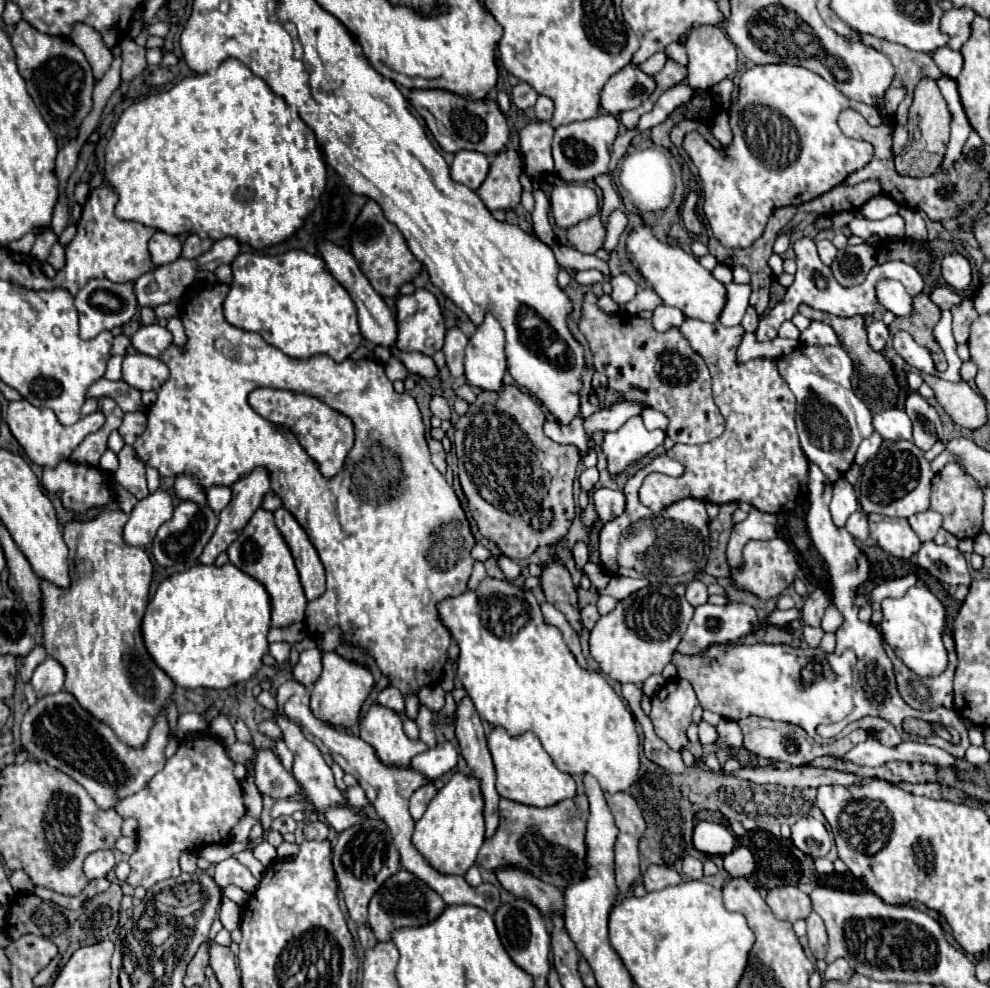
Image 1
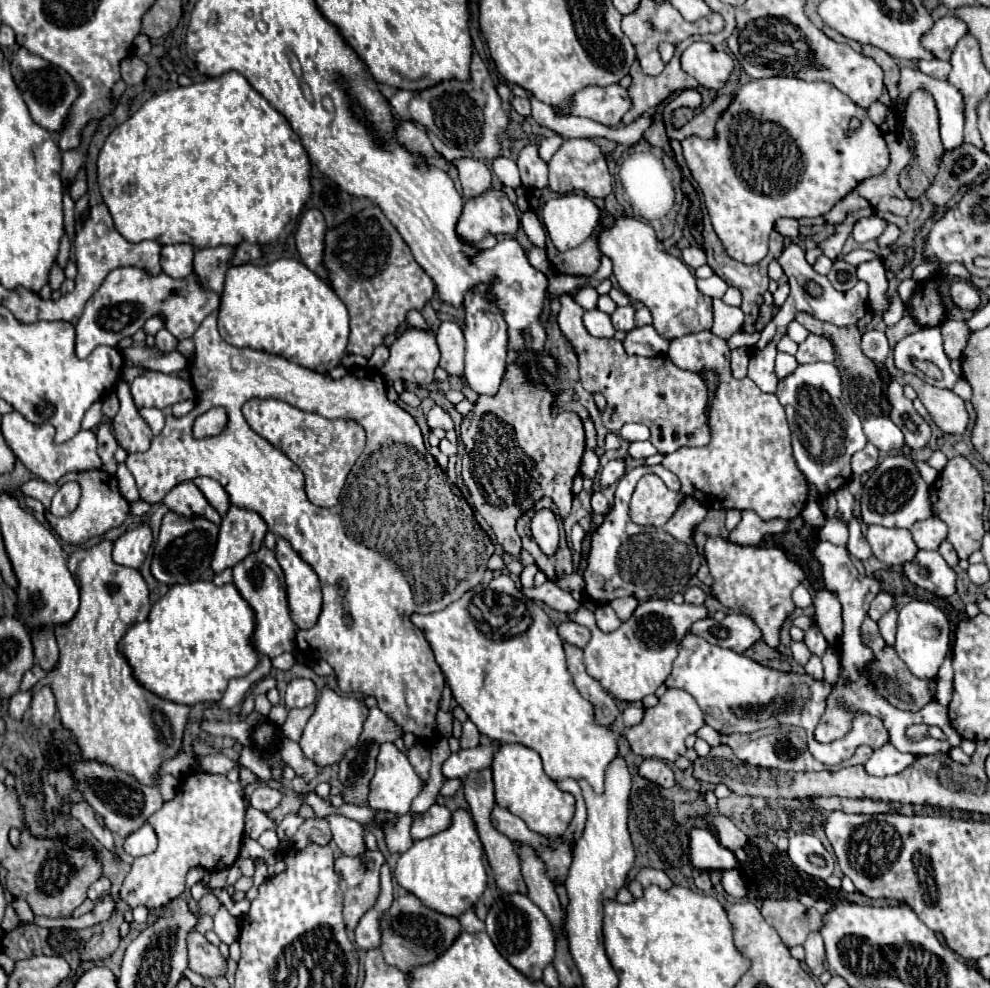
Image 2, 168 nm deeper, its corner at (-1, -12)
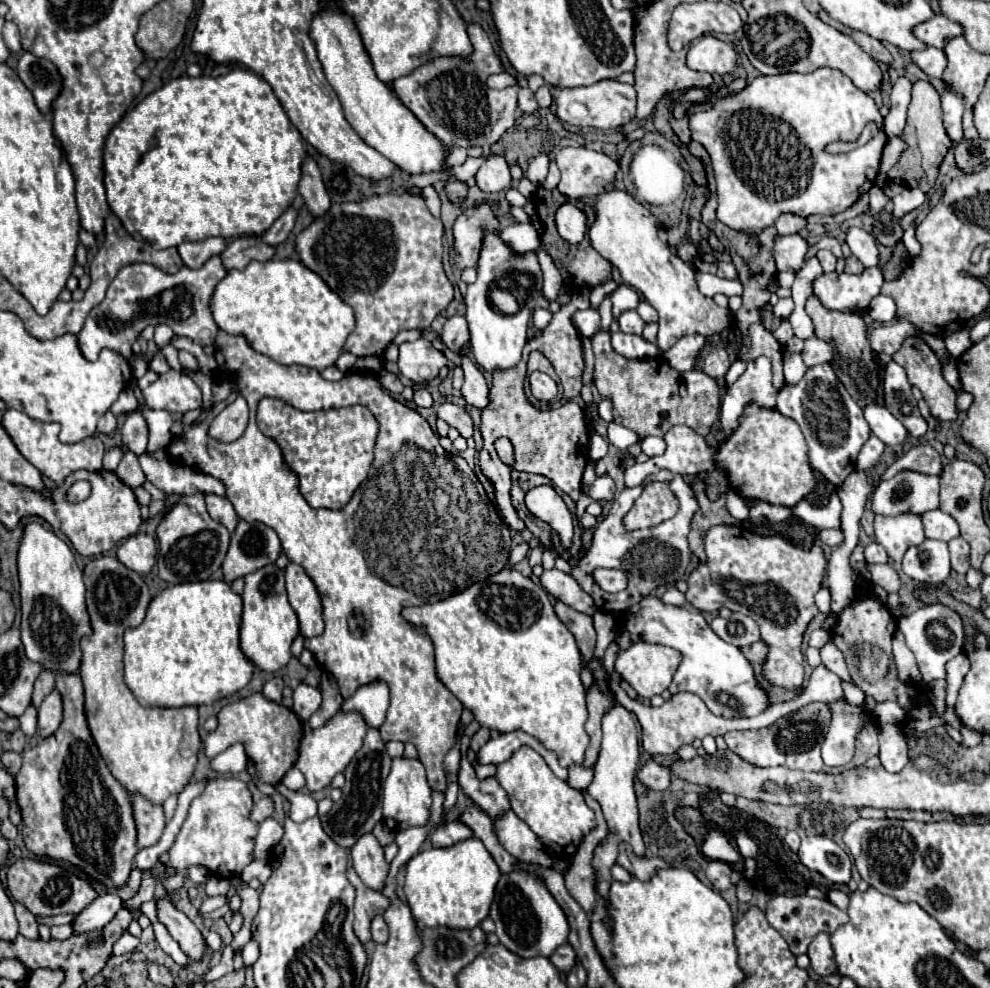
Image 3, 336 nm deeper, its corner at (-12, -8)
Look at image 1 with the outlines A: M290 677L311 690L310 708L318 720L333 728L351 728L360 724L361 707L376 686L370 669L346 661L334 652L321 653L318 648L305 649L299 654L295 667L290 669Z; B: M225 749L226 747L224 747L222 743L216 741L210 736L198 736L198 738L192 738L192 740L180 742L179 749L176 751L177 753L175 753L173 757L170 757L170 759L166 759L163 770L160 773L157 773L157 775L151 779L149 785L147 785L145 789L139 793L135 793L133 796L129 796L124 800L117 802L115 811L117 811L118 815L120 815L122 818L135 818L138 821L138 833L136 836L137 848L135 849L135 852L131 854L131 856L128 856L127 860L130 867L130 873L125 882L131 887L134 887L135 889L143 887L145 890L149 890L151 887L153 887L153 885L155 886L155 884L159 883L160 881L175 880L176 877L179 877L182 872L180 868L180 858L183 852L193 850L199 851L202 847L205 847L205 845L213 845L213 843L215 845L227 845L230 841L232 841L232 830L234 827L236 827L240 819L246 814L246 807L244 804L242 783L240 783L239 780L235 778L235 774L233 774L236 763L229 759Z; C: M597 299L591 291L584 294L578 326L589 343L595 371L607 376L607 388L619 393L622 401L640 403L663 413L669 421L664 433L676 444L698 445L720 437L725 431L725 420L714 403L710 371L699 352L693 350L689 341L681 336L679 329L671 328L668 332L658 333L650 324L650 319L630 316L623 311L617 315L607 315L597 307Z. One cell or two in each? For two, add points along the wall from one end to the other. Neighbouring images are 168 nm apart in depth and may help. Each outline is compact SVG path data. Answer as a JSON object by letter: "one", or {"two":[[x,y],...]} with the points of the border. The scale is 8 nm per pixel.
{"A":{"two":[[322,654],[321,671],[311,690]]},"B":"one","C":"one"}

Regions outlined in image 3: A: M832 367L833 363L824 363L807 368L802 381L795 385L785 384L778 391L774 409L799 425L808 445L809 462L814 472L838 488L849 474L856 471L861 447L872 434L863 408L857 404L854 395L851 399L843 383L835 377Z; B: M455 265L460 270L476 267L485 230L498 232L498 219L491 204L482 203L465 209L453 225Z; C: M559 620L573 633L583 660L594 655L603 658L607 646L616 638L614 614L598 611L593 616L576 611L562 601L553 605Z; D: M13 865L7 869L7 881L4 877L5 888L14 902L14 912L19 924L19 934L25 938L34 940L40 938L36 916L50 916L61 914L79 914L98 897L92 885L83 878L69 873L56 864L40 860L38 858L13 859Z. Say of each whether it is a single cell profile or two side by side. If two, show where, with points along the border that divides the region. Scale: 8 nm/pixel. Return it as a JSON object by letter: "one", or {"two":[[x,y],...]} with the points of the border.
{"A":"one","B":"one","C":{"two":[[592,616],[592,627],[595,633],[593,654]]},"D":{"two":[[14,902],[20,902],[35,916]]}}

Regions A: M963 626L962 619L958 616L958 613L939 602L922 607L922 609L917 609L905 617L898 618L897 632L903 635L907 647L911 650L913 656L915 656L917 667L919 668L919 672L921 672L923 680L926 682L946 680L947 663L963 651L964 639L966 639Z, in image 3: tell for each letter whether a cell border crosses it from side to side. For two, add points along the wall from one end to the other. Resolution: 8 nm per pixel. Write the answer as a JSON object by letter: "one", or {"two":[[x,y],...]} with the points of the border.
{"A":"one"}

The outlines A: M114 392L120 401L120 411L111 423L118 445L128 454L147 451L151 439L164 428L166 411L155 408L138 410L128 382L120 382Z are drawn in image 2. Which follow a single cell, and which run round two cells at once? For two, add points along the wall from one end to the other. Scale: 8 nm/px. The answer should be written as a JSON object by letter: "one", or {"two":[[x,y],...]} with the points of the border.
{"A":{"two":[[139,410],[139,415],[154,435]]}}

